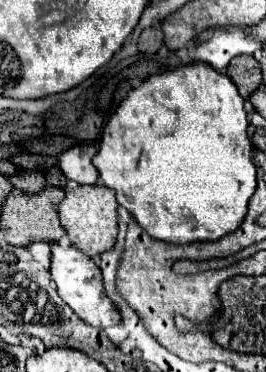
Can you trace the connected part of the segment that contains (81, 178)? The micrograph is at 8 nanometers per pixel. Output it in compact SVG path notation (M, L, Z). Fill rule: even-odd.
M75 144L73 148L59 154L59 168L63 170L65 178L77 184L95 184L97 182L97 168L91 164L91 158L97 154L95 146L89 144Z

